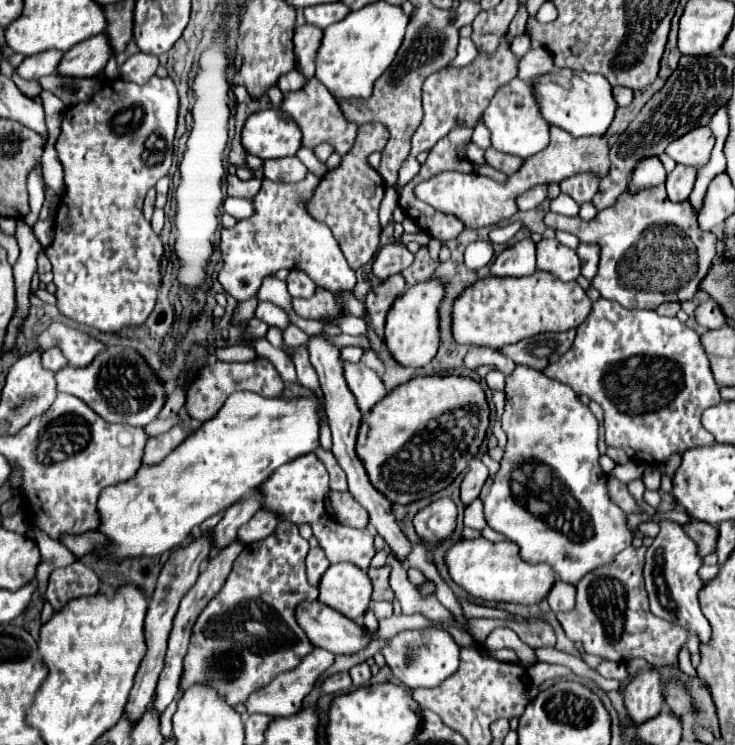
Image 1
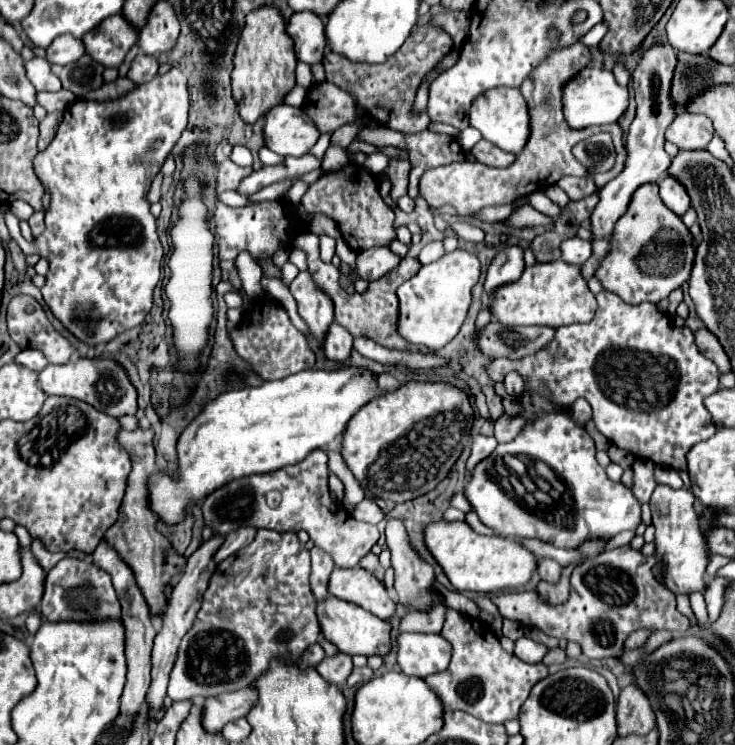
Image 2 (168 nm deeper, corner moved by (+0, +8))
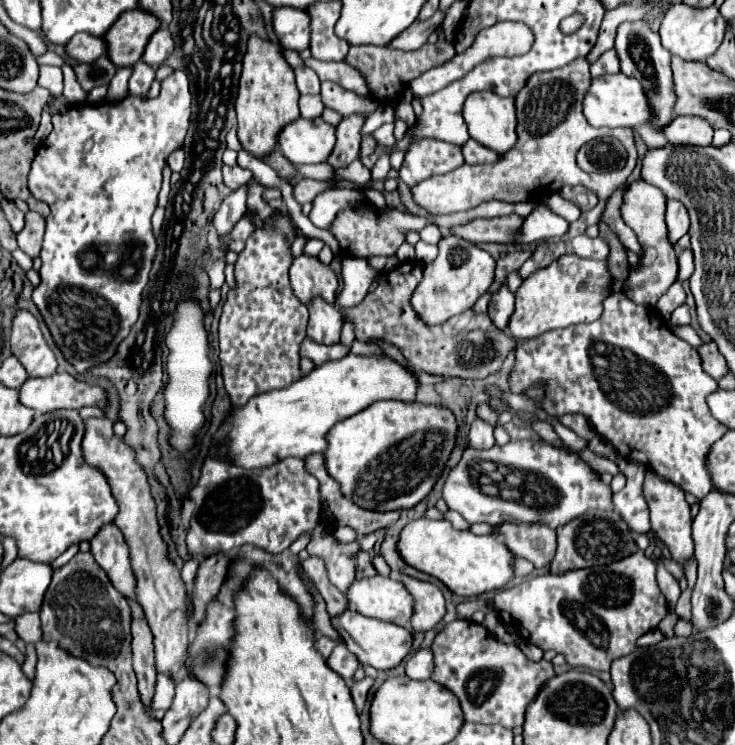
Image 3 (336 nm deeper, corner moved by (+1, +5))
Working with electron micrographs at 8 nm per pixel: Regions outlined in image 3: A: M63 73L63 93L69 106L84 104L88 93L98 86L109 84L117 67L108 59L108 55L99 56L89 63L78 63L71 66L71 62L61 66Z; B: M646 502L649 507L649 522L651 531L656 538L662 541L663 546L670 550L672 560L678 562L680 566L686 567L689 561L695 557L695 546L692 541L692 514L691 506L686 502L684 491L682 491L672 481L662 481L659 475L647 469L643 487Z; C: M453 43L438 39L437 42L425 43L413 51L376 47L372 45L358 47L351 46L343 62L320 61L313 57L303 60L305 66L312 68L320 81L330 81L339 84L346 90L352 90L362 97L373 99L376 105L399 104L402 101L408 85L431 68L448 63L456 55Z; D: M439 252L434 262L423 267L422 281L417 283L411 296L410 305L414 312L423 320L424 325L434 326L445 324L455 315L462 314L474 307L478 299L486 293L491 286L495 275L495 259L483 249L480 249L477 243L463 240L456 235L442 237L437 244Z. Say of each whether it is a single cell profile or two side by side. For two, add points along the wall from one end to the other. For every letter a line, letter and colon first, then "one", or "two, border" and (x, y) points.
A: two, border (72, 66), (75, 79), (87, 93)
B: one
C: two, border (343, 62), (351, 65), (363, 77), (370, 97)
D: one

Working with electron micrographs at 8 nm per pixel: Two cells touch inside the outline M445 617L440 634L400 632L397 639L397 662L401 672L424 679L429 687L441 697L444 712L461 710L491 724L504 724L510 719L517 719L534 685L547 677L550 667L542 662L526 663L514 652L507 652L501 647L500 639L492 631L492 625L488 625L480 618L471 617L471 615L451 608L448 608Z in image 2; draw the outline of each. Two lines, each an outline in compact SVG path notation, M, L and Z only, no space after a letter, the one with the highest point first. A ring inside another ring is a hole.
M448 608L440 634L450 644L451 659L447 669L424 678L441 697L444 712L461 710L491 724L504 724L517 719L534 685L547 677L550 667L545 663L526 663L507 652L499 638L480 618Z
M400 632L397 662L401 672L424 679L447 669L451 659L450 644L441 634Z

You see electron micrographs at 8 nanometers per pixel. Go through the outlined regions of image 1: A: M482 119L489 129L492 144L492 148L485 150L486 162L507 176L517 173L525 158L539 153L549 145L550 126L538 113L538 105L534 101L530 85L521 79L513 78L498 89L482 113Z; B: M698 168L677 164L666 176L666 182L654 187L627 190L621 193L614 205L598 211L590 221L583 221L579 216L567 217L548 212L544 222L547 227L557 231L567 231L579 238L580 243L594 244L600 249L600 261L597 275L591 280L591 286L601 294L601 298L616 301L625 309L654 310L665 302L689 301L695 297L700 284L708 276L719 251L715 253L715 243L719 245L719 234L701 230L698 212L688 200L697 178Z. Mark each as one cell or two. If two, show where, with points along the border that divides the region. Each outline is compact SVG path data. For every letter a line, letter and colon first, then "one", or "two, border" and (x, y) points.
A: two, border (491, 148), (516, 154), (523, 160)
B: two, border (666, 182), (665, 189), (670, 200), (687, 200)

